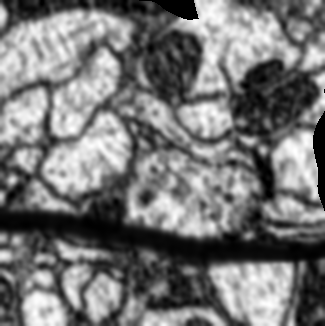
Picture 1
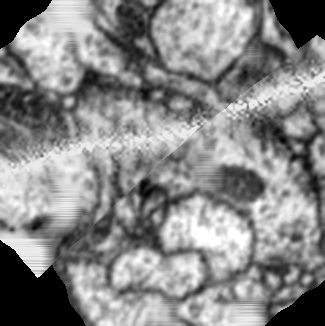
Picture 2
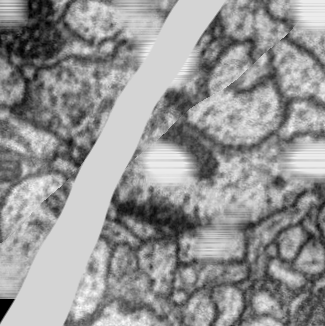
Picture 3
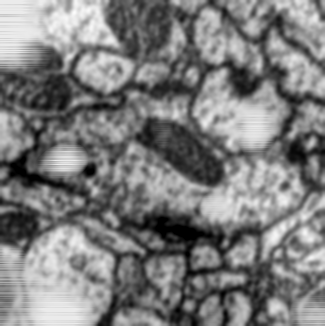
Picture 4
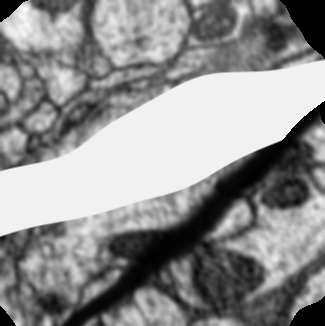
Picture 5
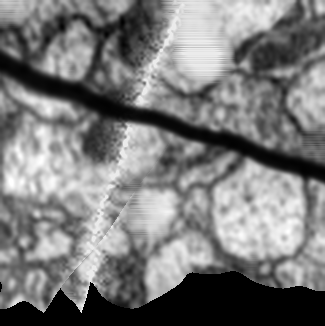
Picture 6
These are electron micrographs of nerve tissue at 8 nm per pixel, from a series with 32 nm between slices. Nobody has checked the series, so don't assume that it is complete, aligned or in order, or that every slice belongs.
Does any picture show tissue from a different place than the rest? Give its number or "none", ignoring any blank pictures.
none

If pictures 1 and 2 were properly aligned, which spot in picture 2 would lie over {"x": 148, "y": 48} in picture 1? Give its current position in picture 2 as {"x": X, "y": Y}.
{"x": 86, "y": 248}

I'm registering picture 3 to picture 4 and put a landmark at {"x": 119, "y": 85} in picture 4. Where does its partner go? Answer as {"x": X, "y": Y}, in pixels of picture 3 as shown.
{"x": 109, "y": 36}

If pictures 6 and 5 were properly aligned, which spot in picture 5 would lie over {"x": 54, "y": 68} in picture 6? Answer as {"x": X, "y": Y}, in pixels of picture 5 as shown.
{"x": 139, "y": 315}

